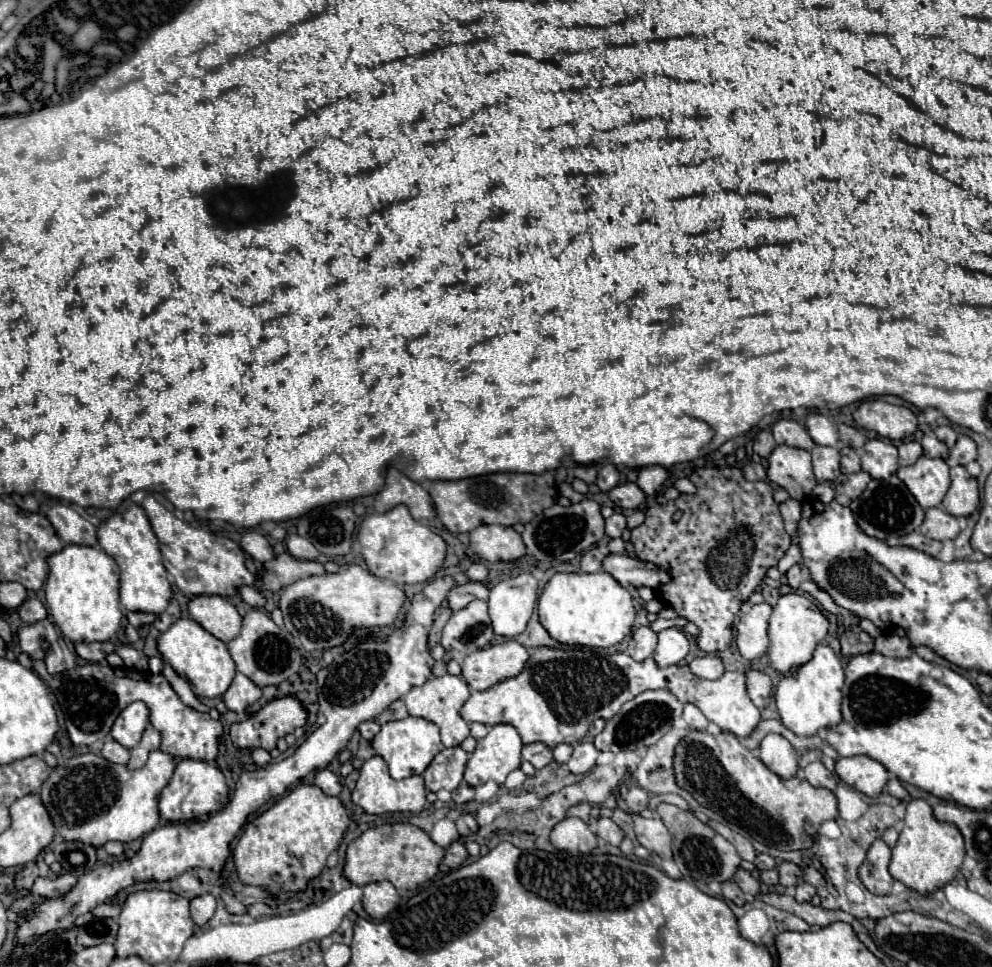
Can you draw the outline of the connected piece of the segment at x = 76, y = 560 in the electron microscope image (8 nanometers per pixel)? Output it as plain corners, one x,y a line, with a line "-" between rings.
66,545
48,559
50,575
46,579
46,603
52,621
72,643
110,641
120,633
122,611
118,599
118,565
98,547

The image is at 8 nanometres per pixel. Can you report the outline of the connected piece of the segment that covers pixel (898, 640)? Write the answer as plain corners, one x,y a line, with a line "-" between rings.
882,635
878,637
878,641
874,643
874,651
888,655
888,657
908,657
914,649
910,645
910,641
902,639
902,637
890,637
890,635

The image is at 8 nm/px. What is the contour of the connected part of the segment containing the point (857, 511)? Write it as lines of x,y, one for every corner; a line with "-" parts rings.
896,475
890,477
888,481
870,481
862,497
852,501
850,509
864,533
886,541
894,541
902,535
916,531
922,525
922,517
924,517
924,509
916,503
916,499
910,495
906,485

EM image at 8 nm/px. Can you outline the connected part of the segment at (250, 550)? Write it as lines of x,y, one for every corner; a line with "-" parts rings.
246,531
242,535
242,541
240,541
242,549
254,559
254,561
260,561
260,563
266,563
272,559
272,545
268,543
268,539
264,535
260,535
258,531

